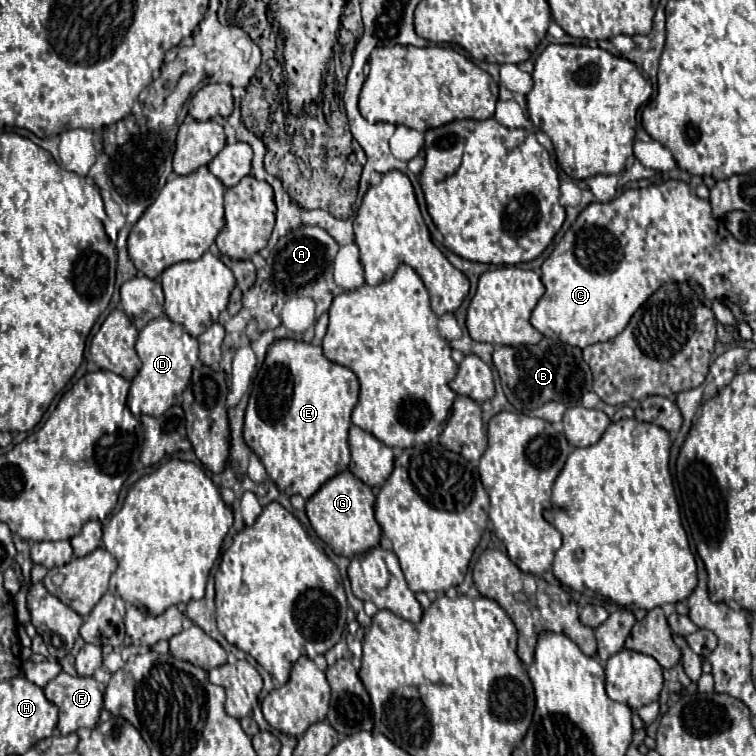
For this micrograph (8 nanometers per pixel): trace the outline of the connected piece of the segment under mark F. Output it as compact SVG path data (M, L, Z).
M60 672L54 680L50 680L44 688L44 694L60 710L60 734L66 736L78 728L94 728L100 718L104 690L106 686L92 676L82 678Z

